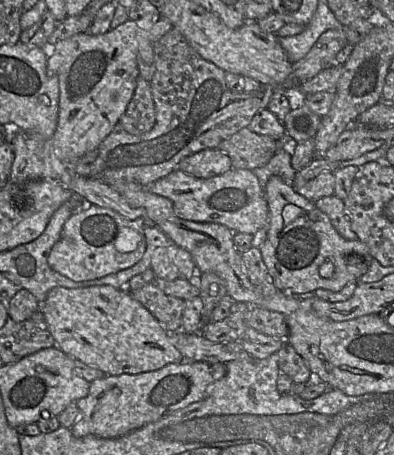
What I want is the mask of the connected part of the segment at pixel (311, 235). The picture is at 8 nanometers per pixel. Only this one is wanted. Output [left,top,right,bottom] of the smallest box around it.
[260,176,373,296]

